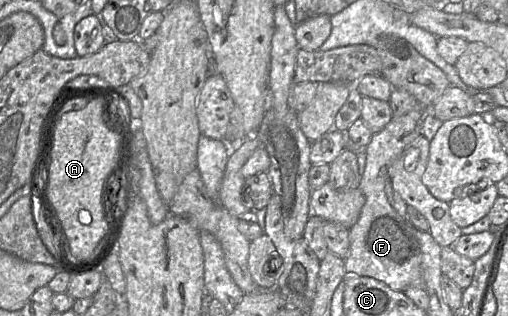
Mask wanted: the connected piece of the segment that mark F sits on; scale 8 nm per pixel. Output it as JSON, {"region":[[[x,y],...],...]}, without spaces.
{"region":[[[425,108],[413,109],[403,116],[393,117],[380,132],[372,136],[365,147],[366,165],[359,183],[365,204],[349,232],[350,252],[345,259],[347,275],[369,276],[396,291],[405,291],[410,286],[424,287],[421,249],[416,237],[418,229],[390,205],[385,186],[391,164],[421,135],[422,121],[427,112]]]}

